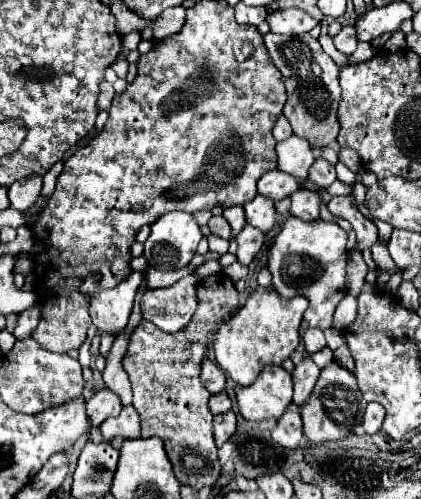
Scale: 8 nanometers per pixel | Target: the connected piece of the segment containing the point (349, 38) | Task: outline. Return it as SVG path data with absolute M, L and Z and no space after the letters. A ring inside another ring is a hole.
M343 27L335 37L333 37L333 43L339 51L351 55L357 47L357 33L355 33L355 27Z

